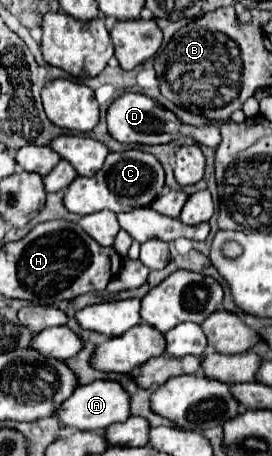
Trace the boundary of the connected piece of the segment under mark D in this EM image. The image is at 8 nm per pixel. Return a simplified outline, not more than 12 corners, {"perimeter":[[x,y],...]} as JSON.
{"perimeter":[[140,93],[108,109],[120,143],[162,145],[192,137],[218,147],[220,129],[194,127]]}

